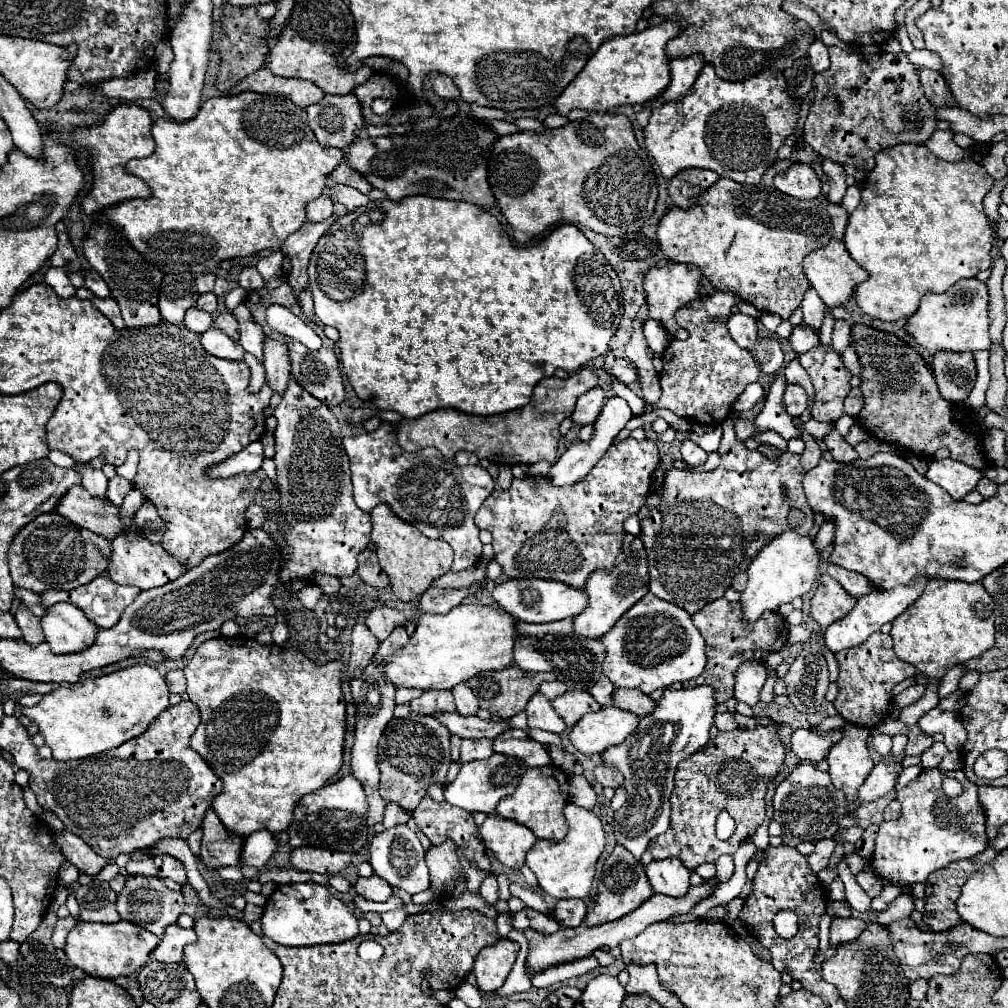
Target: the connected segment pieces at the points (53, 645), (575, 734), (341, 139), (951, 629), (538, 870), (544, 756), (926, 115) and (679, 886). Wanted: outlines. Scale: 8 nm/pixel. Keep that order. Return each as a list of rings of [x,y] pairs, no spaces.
[[[68,602],[54,604],[42,616],[42,630],[50,650],[56,654],[72,654],[88,648],[96,638],[96,624],[84,618],[78,606]]]
[[[608,706],[582,716],[570,728],[568,738],[582,754],[600,754],[604,748],[624,742],[624,738],[634,732],[638,720],[636,714]]]
[[[354,94],[328,96],[318,104],[306,108],[308,124],[316,134],[316,140],[324,148],[344,150],[352,140],[358,138],[364,120],[360,112],[360,102]]]
[[[930,580],[920,598],[908,606],[892,624],[894,652],[902,662],[914,664],[918,672],[934,678],[928,686],[924,698],[916,704],[900,710],[898,720],[906,726],[914,726],[922,712],[938,706],[940,698],[936,694],[938,680],[958,662],[966,662],[974,656],[984,654],[994,646],[994,602],[980,582],[968,584],[958,580]]]
[[[568,804],[564,810],[564,816],[570,824],[570,830],[564,840],[552,842],[552,840],[538,840],[526,854],[526,866],[536,874],[540,888],[554,898],[578,898],[584,900],[590,896],[592,880],[596,862],[604,850],[606,836],[600,818],[584,808],[578,808],[576,804]]]
[[[506,730],[500,734],[500,738],[494,740],[494,752],[522,758],[532,768],[552,764],[548,750],[540,742],[532,740],[526,730]]]
[[[828,46],[828,52],[832,64],[826,72],[814,76],[814,98],[810,100],[810,112],[804,122],[802,134],[802,140],[806,140],[820,156],[832,158],[840,164],[872,170],[874,156],[880,150],[902,142],[924,144],[932,136],[932,132],[936,130],[936,108],[926,100],[916,68],[906,54],[876,52],[868,54],[866,58],[862,54],[848,54],[840,46]]]
[[[678,858],[654,860],[646,866],[648,880],[656,894],[682,898],[690,886],[690,870]]]

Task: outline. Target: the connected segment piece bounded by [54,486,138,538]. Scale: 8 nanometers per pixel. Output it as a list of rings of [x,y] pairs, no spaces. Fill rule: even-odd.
[[[72,486],[64,498],[54,508],[60,516],[72,520],[74,524],[88,528],[104,538],[116,538],[120,530],[124,532],[136,532],[136,526],[124,526],[118,518],[118,508],[112,506],[106,498],[94,498],[90,496],[82,486]]]

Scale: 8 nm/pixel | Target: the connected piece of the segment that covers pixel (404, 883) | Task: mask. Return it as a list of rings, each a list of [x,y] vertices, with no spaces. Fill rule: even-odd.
[[[398,824],[394,828],[388,828],[372,838],[370,864],[374,868],[374,874],[384,878],[390,886],[398,886],[410,894],[418,894],[422,890],[428,890],[428,886],[430,886],[428,866],[424,862],[424,848],[422,848],[418,836],[406,824]]]

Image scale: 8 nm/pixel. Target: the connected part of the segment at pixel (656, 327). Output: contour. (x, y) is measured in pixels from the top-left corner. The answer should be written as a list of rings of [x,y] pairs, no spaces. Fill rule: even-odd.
[[[648,318],[644,322],[644,336],[648,340],[648,346],[652,352],[656,354],[662,354],[670,342],[670,334],[664,330],[664,326],[660,326],[660,322]]]

